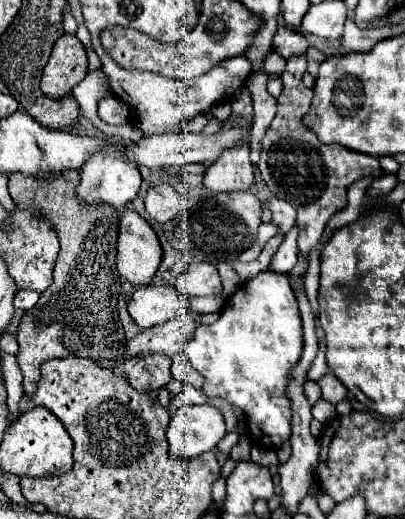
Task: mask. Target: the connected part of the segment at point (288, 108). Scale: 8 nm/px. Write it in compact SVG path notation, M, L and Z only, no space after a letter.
M288 58L286 70L282 72L284 90L278 96L276 116L262 138L260 150L260 174L276 198L288 200L298 210L298 252L306 258L318 246L330 216L346 206L346 188L364 176L382 174L376 156L348 150L340 144L320 144L318 136L304 126L302 116L310 110L312 90L304 86L302 74L306 72L306 58Z

